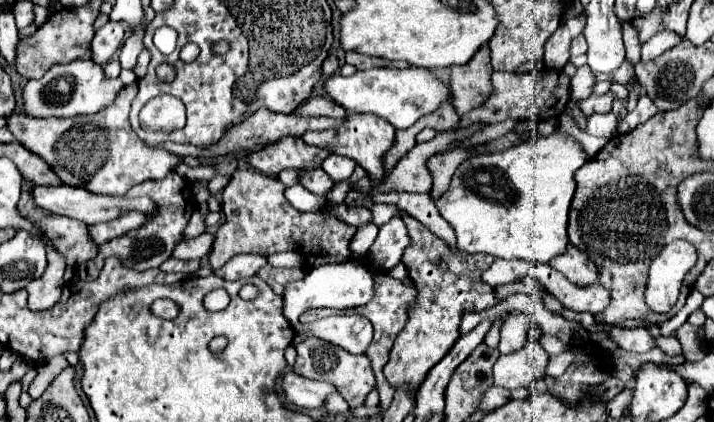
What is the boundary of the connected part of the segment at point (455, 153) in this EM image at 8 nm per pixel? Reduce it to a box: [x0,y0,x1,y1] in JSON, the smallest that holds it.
[427,146,477,202]

